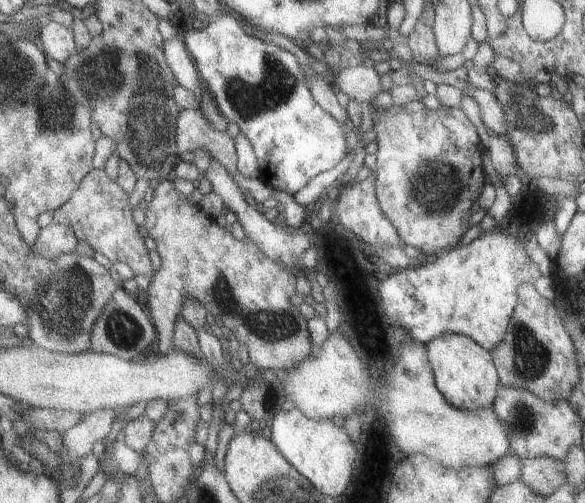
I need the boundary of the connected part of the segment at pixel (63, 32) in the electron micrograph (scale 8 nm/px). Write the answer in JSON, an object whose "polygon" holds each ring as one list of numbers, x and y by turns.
{"polygon":[[51,19,41,29,38,37,46,55,63,64,78,50,73,29]]}

